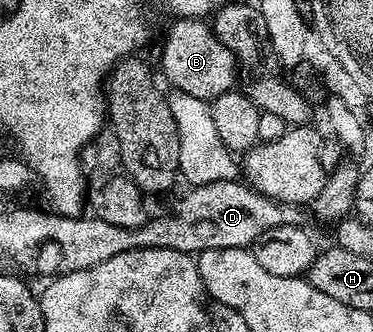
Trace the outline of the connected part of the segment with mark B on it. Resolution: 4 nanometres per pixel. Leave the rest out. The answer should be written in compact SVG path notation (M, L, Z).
M177 18L161 42L161 70L174 91L212 100L234 89L239 82L237 58L213 34L208 21Z

